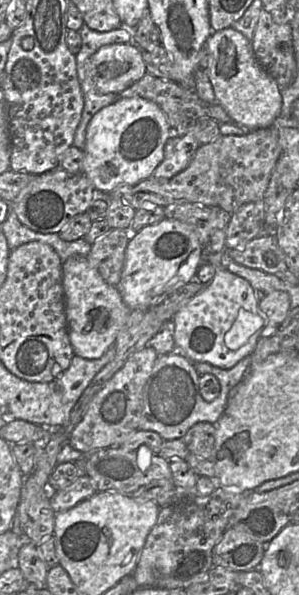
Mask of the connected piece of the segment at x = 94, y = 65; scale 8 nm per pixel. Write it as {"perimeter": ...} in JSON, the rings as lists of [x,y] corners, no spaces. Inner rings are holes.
{"perimeter":[[[134,43],[100,47],[89,59],[88,75],[101,94],[120,94],[147,73]]]}

